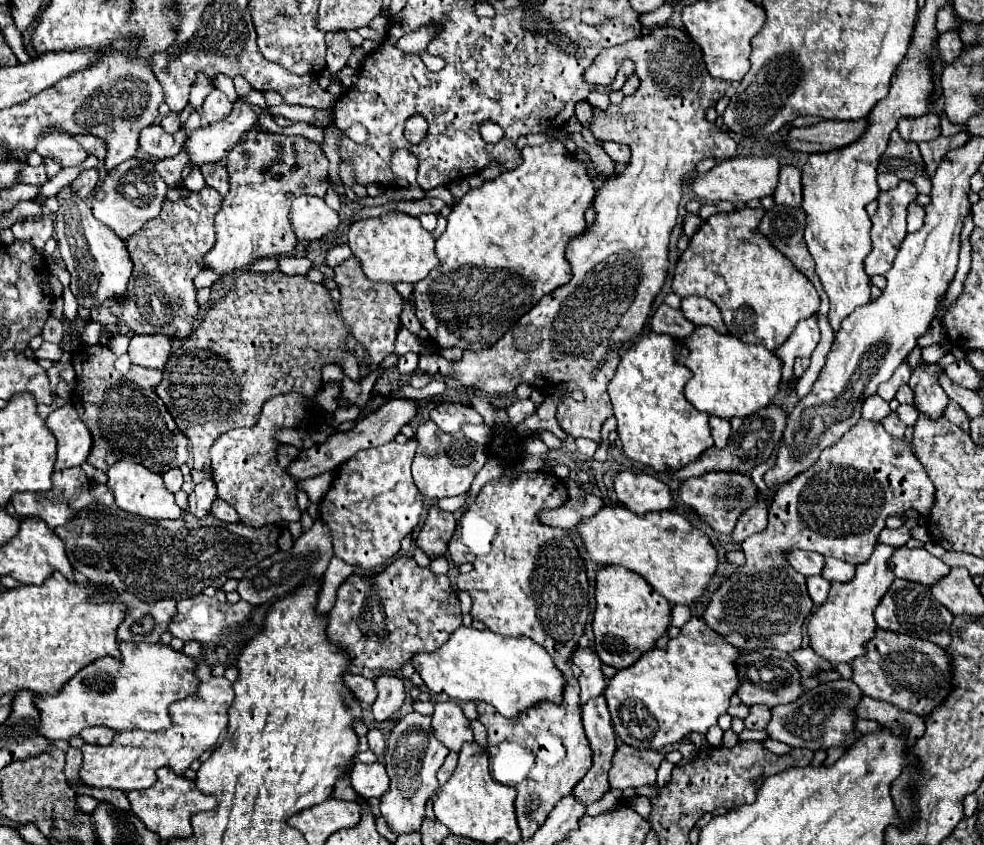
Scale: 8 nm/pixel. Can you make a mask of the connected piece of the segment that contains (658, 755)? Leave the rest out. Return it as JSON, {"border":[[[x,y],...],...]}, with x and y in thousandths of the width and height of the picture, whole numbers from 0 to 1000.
{"border":[[[628,880],[624,890],[624,902],[618,916],[620,933],[646,933],[646,930],[663,930],[667,928],[667,911],[675,899],[677,888],[646,888],[636,880]]]}

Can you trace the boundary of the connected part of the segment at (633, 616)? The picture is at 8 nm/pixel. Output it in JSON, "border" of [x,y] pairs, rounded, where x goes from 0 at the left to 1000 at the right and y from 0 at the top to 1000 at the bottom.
{"border":[[[616,670],[606,682],[606,724],[604,724],[604,762],[610,781],[626,793],[642,788],[654,772],[667,764],[667,757],[681,741],[681,712],[673,708],[648,679],[630,670]]]}

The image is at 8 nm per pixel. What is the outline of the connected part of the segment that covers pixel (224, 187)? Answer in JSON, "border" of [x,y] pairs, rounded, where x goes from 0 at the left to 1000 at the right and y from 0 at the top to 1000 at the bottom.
{"border":[[[209,193],[203,198],[203,201],[205,201],[205,208],[207,208],[211,220],[220,222],[224,230],[232,227],[232,204],[230,204],[228,196],[220,193]]]}

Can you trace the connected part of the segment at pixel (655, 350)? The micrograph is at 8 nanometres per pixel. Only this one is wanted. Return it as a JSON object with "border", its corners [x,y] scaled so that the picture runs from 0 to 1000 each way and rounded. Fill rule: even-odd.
{"border":[[[659,395],[632,419],[626,443],[618,452],[618,469],[628,497],[628,516],[634,537],[667,559],[687,559],[724,528],[720,490],[713,490],[695,471],[695,454],[703,443],[697,433],[687,428],[693,414],[695,409],[691,409],[685,398]]]}

